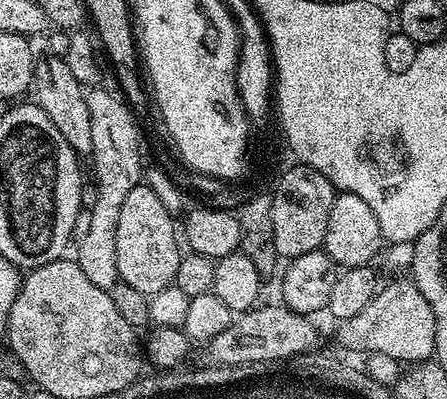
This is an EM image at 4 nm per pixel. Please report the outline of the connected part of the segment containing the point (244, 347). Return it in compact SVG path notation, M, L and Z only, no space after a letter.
M258 305L251 311L238 314L233 324L219 337L207 344L210 364L243 365L244 363L263 363L272 365L276 359L288 361L298 355L306 354L318 346L314 320L307 315L295 313L284 305L264 307Z

